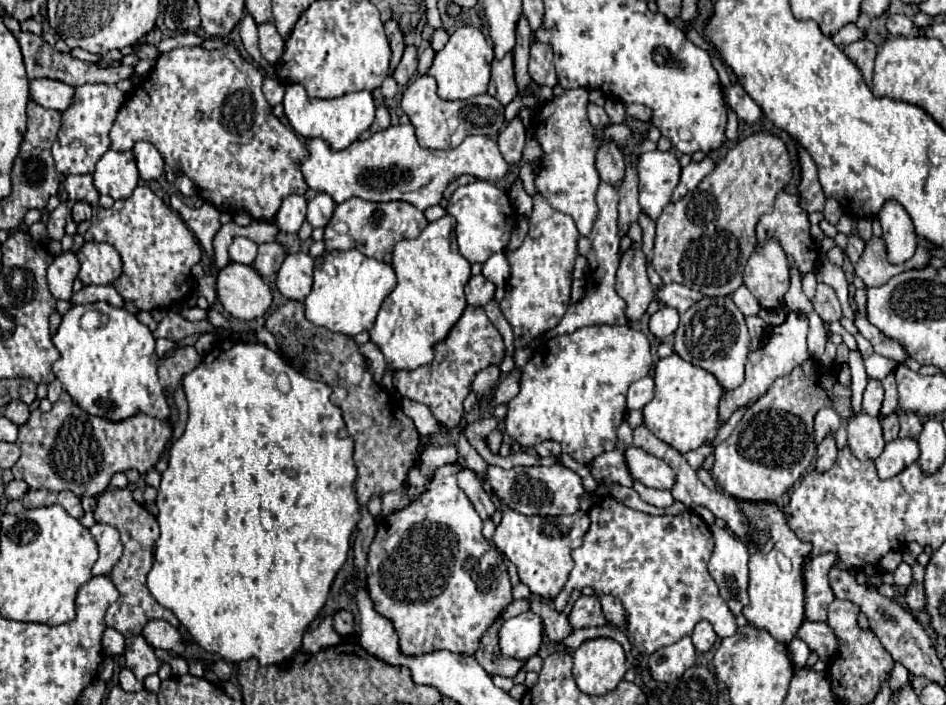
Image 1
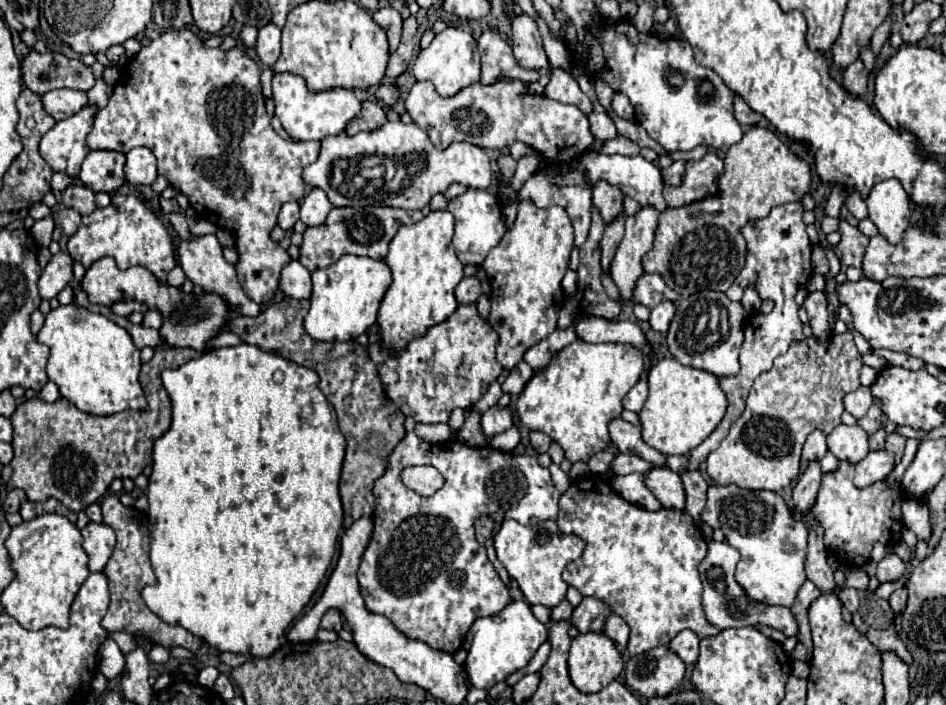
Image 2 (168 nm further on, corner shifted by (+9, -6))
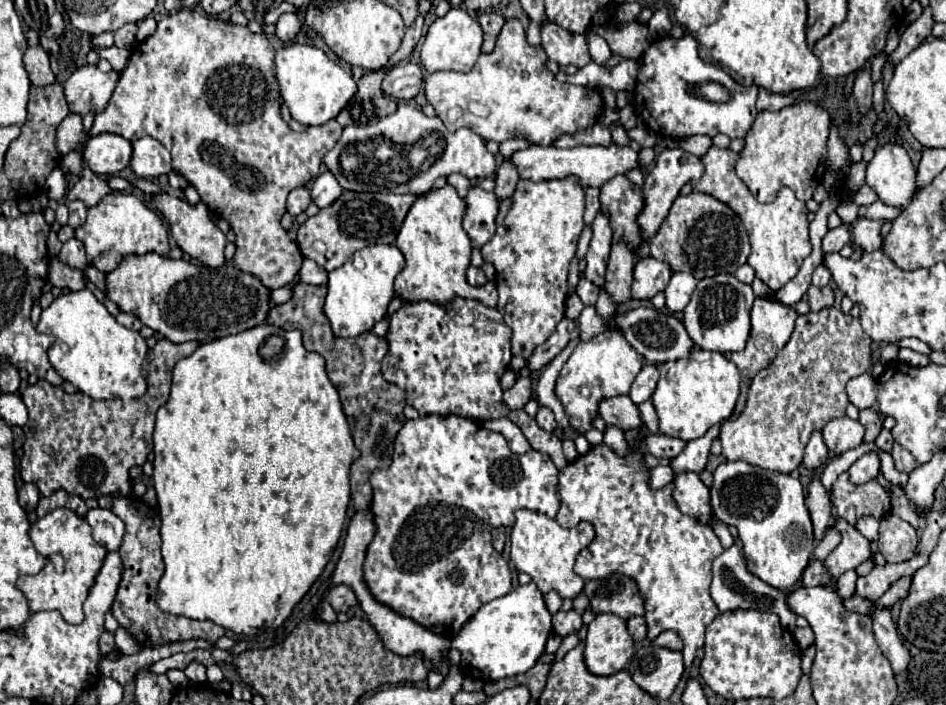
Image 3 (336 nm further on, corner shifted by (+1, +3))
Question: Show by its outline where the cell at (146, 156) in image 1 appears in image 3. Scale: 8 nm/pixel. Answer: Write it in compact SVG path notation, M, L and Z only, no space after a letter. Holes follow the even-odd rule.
M145 136L133 142L133 156L129 166L139 178L157 178L171 172L171 156L159 140Z

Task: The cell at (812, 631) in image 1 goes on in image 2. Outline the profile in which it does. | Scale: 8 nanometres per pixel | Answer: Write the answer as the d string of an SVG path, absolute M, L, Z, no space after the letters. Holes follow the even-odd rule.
M711 541L709 543L709 553L699 565L701 581L703 581L703 587L705 587L705 591L703 591L703 611L707 615L707 621L711 625L715 625L717 629L747 627L747 625L767 625L771 629L777 629L777 631L785 633L787 637L797 635L795 617L787 607L777 607L777 605L767 607L765 603L753 601L753 599L749 599L745 595L743 587L733 577L737 561L739 561L739 551L733 549L727 541L723 541L723 543Z

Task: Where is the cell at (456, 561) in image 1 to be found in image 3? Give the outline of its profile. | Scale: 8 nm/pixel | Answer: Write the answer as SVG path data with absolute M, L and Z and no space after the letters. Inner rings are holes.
M423 416L419 420L407 420L403 424L403 428L399 430L397 438L395 438L395 452L393 452L393 462L389 468L385 470L375 470L371 474L371 486L373 486L373 502L371 502L371 512L373 512L373 520L377 526L375 538L367 548L365 554L365 582L371 590L371 594L385 606L393 608L397 614L415 620L417 624L421 624L423 628L443 636L443 638L455 638L461 628L471 620L471 616L485 604L491 602L495 598L501 598L505 594L509 594L513 590L511 584L511 570L505 562L505 558L495 552L493 546L489 546L489 536L491 530L495 526L511 526L513 524L513 512L527 508L533 512L541 512L549 518L553 518L559 512L559 496L557 496L557 482L559 482L559 470L555 468L553 460L537 450L529 450L521 456L513 454L505 442L505 438L497 432L487 430L483 424L461 418L461 416Z

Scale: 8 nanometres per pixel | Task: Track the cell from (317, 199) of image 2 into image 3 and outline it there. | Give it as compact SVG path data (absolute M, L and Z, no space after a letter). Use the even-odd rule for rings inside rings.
M331 172L319 174L311 186L311 198L319 208L331 206L341 194L343 194L343 188L339 186L339 182Z

